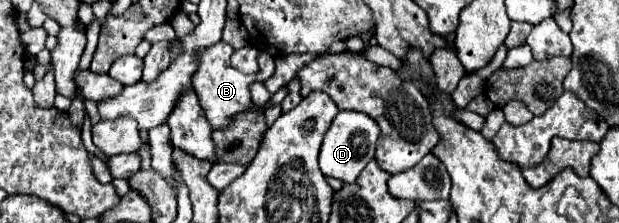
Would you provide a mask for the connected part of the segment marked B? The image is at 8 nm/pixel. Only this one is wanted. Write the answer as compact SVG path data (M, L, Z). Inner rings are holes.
M222 40L218 44L212 44L210 48L202 48L202 52L196 52L198 68L194 72L192 86L194 86L194 92L200 100L212 128L226 128L228 122L234 118L234 114L246 110L252 104L250 90L248 90L250 82L254 82L254 80L264 82L266 78L270 78L274 74L274 58L268 52L260 51L258 55L260 68L258 76L246 76L246 74L234 70L232 64L230 64L230 56L232 56L232 46L222 42Z

